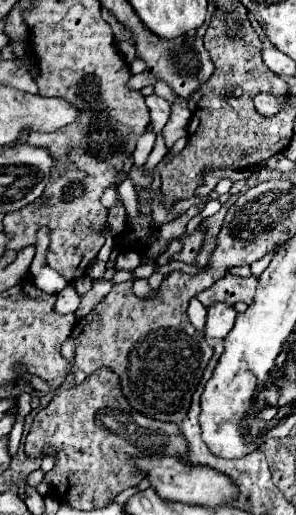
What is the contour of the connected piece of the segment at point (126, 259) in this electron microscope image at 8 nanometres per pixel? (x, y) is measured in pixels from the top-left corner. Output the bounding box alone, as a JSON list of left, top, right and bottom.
[115,251,140,271]

